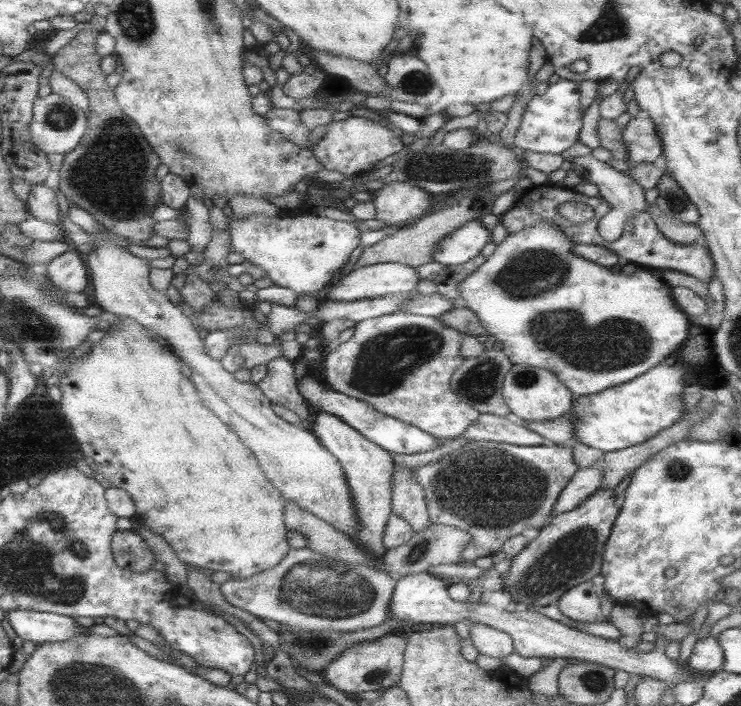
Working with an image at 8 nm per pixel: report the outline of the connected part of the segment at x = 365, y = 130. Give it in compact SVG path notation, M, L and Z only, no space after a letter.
M350 116L339 121L330 121L325 125L325 134L312 149L313 156L325 170L340 172L345 178L364 175L379 160L395 154L405 148L396 131L381 122L371 121L365 117Z

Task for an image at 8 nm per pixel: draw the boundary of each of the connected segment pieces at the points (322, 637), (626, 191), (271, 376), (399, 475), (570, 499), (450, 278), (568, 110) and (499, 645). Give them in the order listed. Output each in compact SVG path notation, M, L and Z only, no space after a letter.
M387 619L385 622L379 623L373 628L364 628L363 630L329 630L324 628L323 630L299 630L294 626L281 625L281 630L276 633L280 636L280 648L287 656L292 660L294 668L305 668L309 672L315 672L315 674L321 674L326 664L329 664L332 660L335 660L336 656L339 656L341 652L351 648L353 645L361 644L365 641L375 640L383 635L395 635L406 638L407 635L417 630L418 623L411 621L402 621L395 619Z
M591 153L573 157L571 162L565 166L565 169L565 177L563 180L554 183L554 186L572 188L582 182L590 182L597 187L599 198L610 206L610 212L604 214L598 220L596 226L597 232L600 237L603 237L603 240L615 240L619 236L619 233L622 232L625 219L629 215L645 211L644 190L630 176L625 175L623 171L617 171L607 165L607 163L596 160L591 156Z
M283 356L271 359L266 364L265 376L256 383L256 387L271 404L284 406L294 412L300 420L305 420L309 416L308 404L296 389L292 363L293 361Z
M393 467L390 500L391 513L399 516L414 533L429 524L424 488L415 484L411 469Z
M597 464L589 466L589 468L578 468L567 486L557 495L551 517L555 513L560 514L575 509L597 491L599 485L601 485L601 470L597 468Z
M480 253L463 264L444 265L443 270L431 280L437 294L448 298L455 308L463 308L465 301L457 294L458 284L467 278L486 258Z
M558 79L550 84L542 96L533 95L527 102L519 127L514 133L513 144L517 151L538 152L539 154L558 154L578 140L583 114L579 105L578 83Z
M472 623L468 638L479 654L485 654L491 658L502 659L513 651L513 642L506 632L485 625Z

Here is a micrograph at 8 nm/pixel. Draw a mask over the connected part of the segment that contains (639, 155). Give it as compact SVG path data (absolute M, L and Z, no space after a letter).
M640 111L634 119L629 119L620 135L626 150L628 165L653 162L659 154L662 154L654 124L649 121L644 111Z

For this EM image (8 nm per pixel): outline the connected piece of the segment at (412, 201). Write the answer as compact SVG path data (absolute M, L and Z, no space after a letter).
M390 182L381 186L369 199L374 206L373 219L389 225L412 221L431 206L429 193L408 182Z

